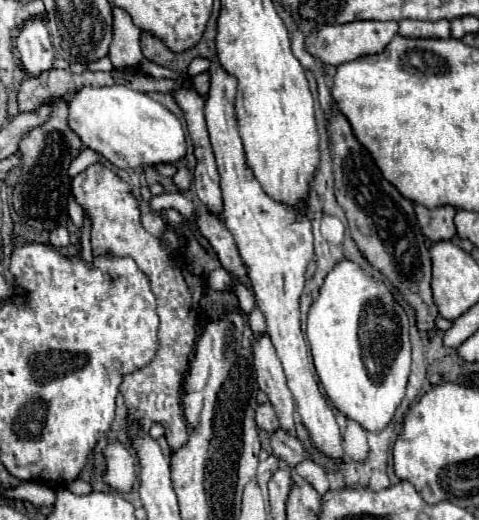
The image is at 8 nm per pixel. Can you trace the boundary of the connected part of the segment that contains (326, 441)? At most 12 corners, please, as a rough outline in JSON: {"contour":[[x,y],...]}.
{"contour":[[210,62],[204,116],[220,218],[312,444],[340,428],[300,328],[310,220],[262,192],[236,128],[238,82]]}

